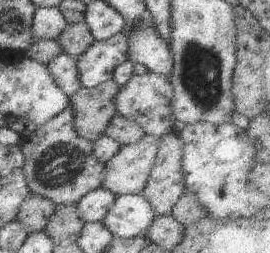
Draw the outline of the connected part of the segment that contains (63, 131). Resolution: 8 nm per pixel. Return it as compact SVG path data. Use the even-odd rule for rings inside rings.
M71 105L40 127L27 129L19 142L24 156L24 173L32 194L50 200L56 206L76 205L85 194L103 187L105 165L92 154L93 143L75 132Z

